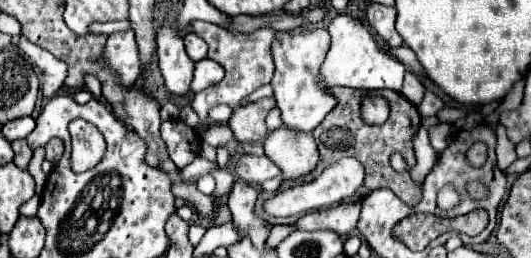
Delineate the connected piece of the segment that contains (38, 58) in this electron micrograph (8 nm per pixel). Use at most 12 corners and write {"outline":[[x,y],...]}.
{"outline":[[21,37],[19,47],[41,71],[41,89],[49,99],[67,77],[67,65]]}

